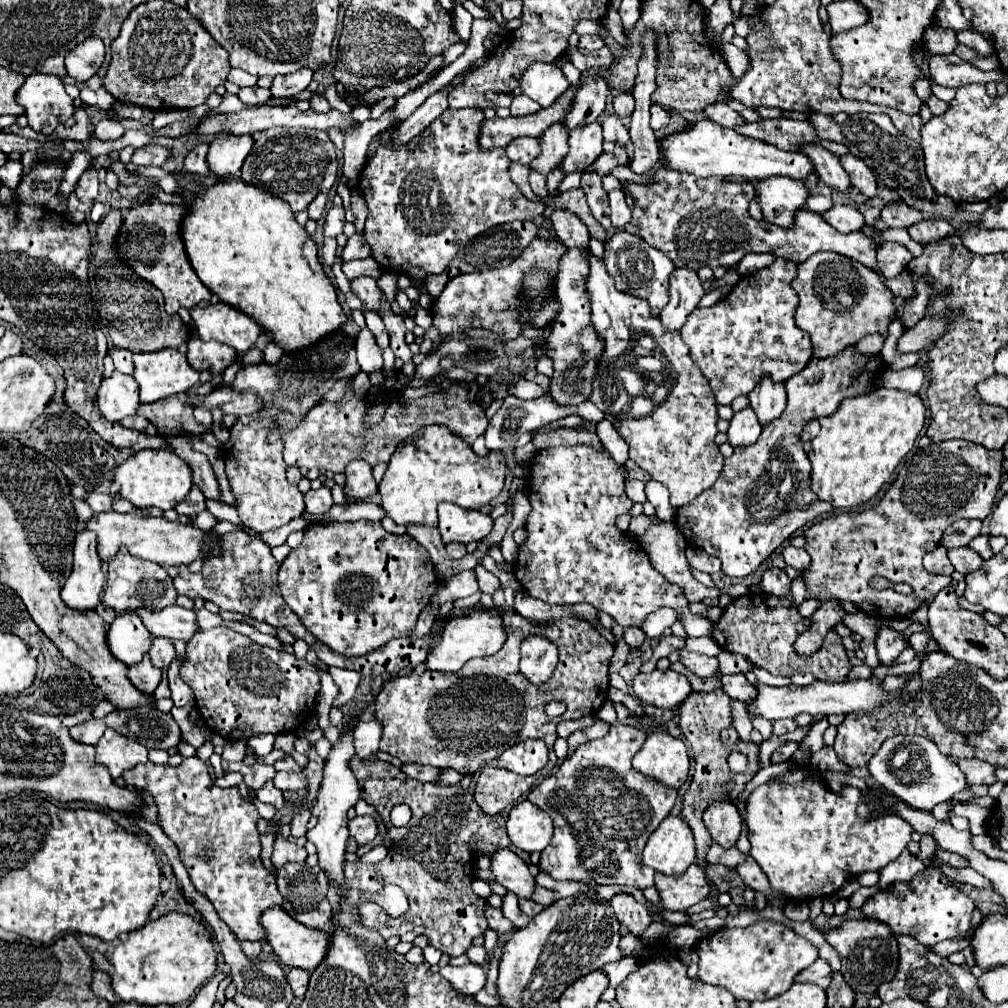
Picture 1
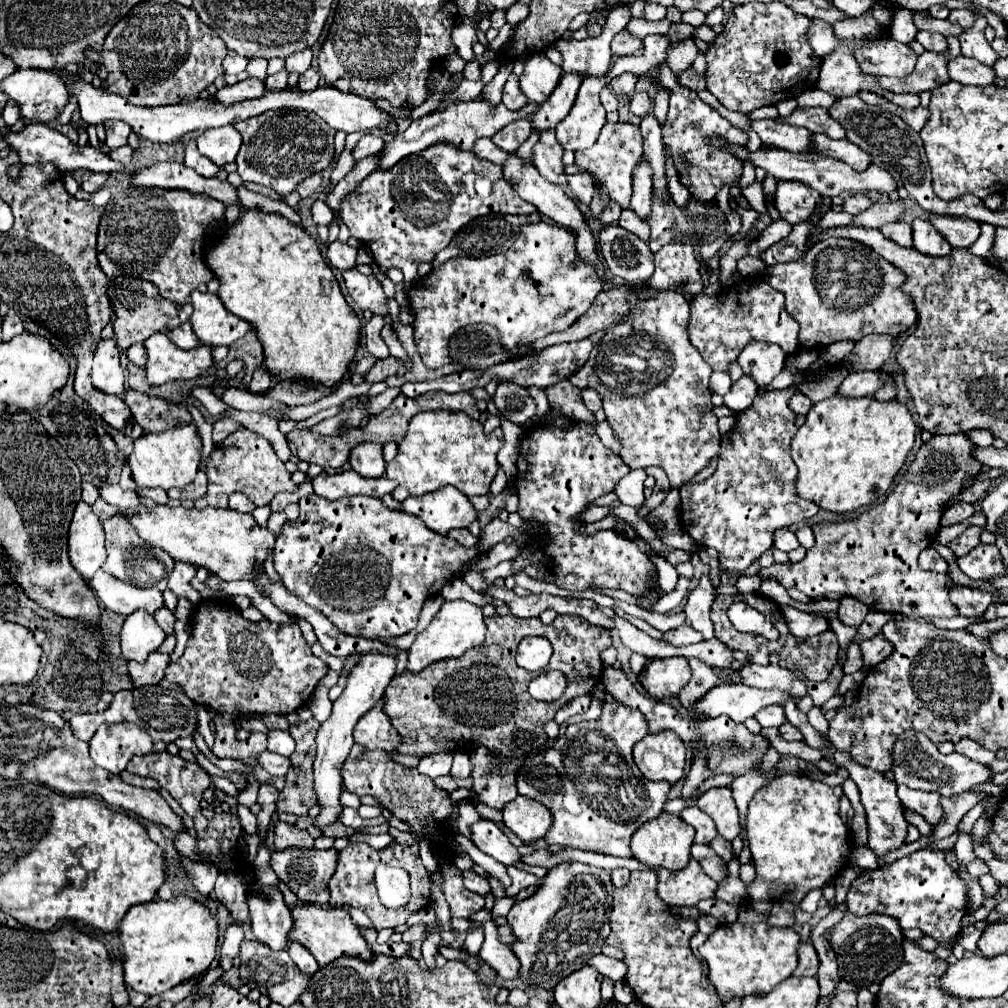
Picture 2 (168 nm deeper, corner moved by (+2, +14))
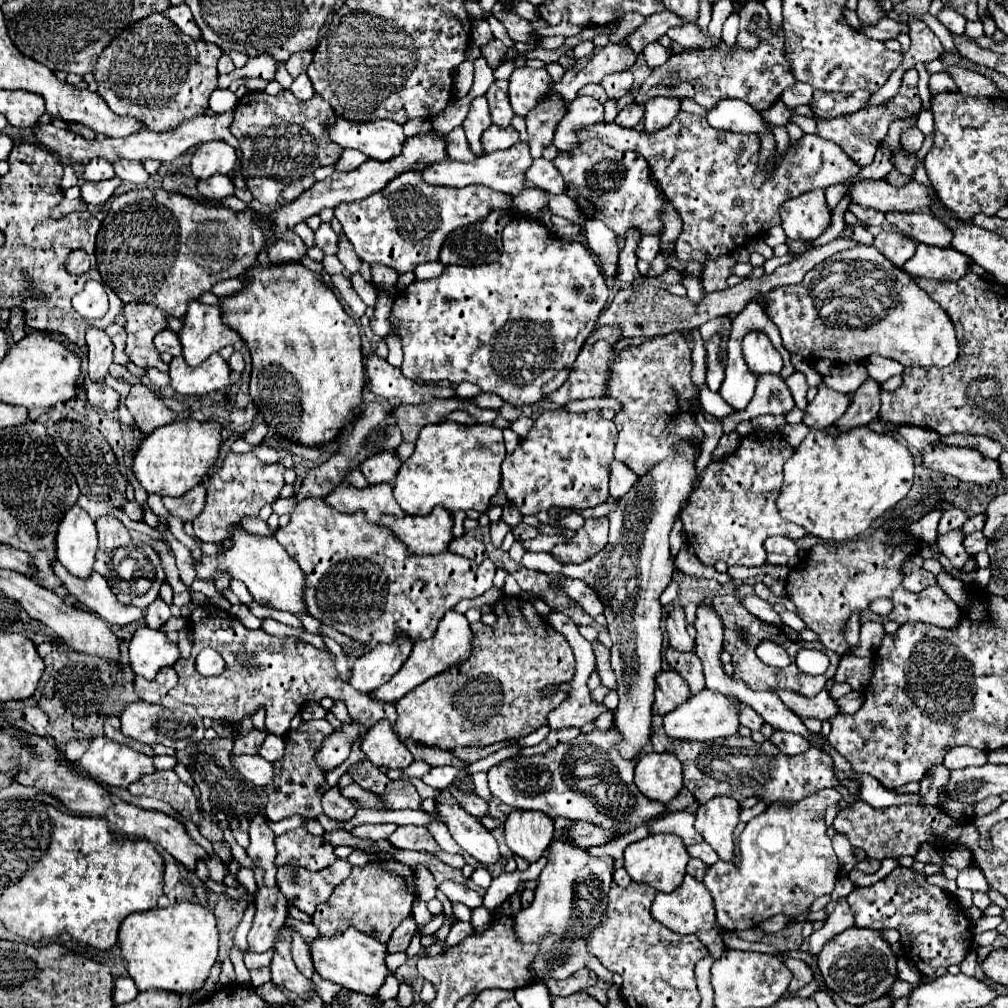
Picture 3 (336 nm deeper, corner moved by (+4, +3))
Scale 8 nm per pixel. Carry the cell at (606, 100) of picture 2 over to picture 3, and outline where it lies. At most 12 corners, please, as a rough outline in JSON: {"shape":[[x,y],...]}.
{"shape":[[585,85],[579,95],[591,95],[601,103],[607,95],[601,85]]}

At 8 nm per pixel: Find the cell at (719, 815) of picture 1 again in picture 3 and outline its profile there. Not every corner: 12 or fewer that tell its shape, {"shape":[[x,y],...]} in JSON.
{"shape":[[715,797],[695,829],[723,861],[735,859],[739,801]]}

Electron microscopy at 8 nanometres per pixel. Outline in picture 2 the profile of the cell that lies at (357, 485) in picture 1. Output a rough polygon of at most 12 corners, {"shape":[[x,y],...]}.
{"shape":[[381,444],[351,450],[351,468],[363,478],[381,478]]}

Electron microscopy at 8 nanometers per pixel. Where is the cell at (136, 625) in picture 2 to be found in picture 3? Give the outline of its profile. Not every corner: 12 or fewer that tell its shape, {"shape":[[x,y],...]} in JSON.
{"shape":[[137,627],[129,645],[135,675],[155,679],[179,661],[161,631]]}

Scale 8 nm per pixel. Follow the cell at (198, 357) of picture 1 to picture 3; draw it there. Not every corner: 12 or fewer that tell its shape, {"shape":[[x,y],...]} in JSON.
{"shape":[[169,329],[155,335],[161,353],[181,355],[181,343]]}

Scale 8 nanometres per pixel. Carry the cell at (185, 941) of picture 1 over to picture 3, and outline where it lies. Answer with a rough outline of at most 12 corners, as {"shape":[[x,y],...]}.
{"shape":[[177,903],[125,917],[116,944],[139,991],[201,989],[215,915]]}

